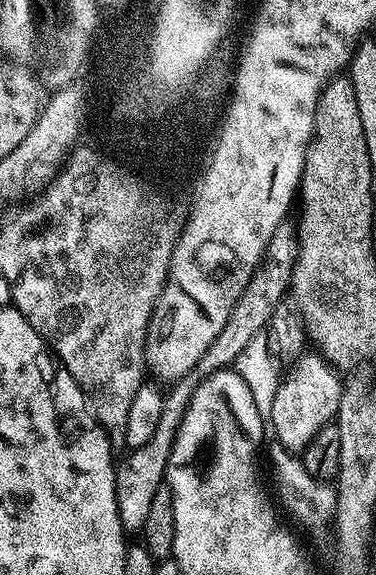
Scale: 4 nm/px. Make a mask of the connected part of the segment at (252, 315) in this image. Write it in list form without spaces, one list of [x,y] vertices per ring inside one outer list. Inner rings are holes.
[[[288,223],[278,226],[269,242],[266,254],[259,263],[258,268],[252,273],[244,293],[236,301],[232,313],[228,313],[228,321],[224,321],[224,329],[216,333],[216,341],[208,345],[204,357],[184,373],[173,384],[174,387],[164,395],[164,410],[160,412],[160,421],[156,425],[156,433],[152,433],[151,439],[145,445],[140,445],[127,450],[120,462],[114,468],[114,480],[116,481],[116,509],[120,515],[122,529],[127,533],[141,532],[144,520],[148,518],[148,508],[152,505],[152,497],[156,497],[156,489],[164,485],[166,478],[166,462],[172,453],[174,438],[178,432],[178,426],[182,423],[182,417],[186,412],[186,406],[190,404],[190,398],[195,388],[211,375],[213,371],[221,371],[229,368],[240,357],[244,345],[252,341],[252,337],[263,334],[264,328],[271,322],[273,311],[278,304],[283,302],[284,296],[290,290],[290,277],[294,272],[294,263],[297,259],[298,240],[295,228]]]

